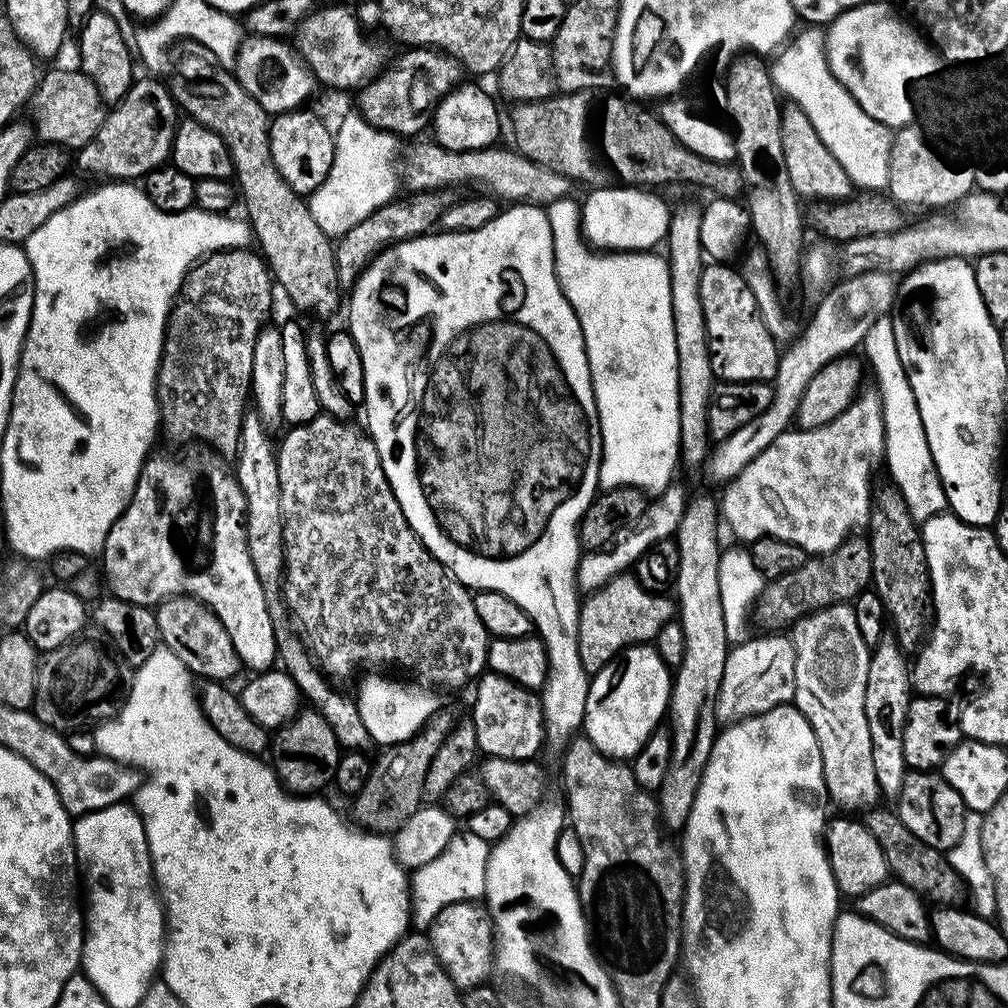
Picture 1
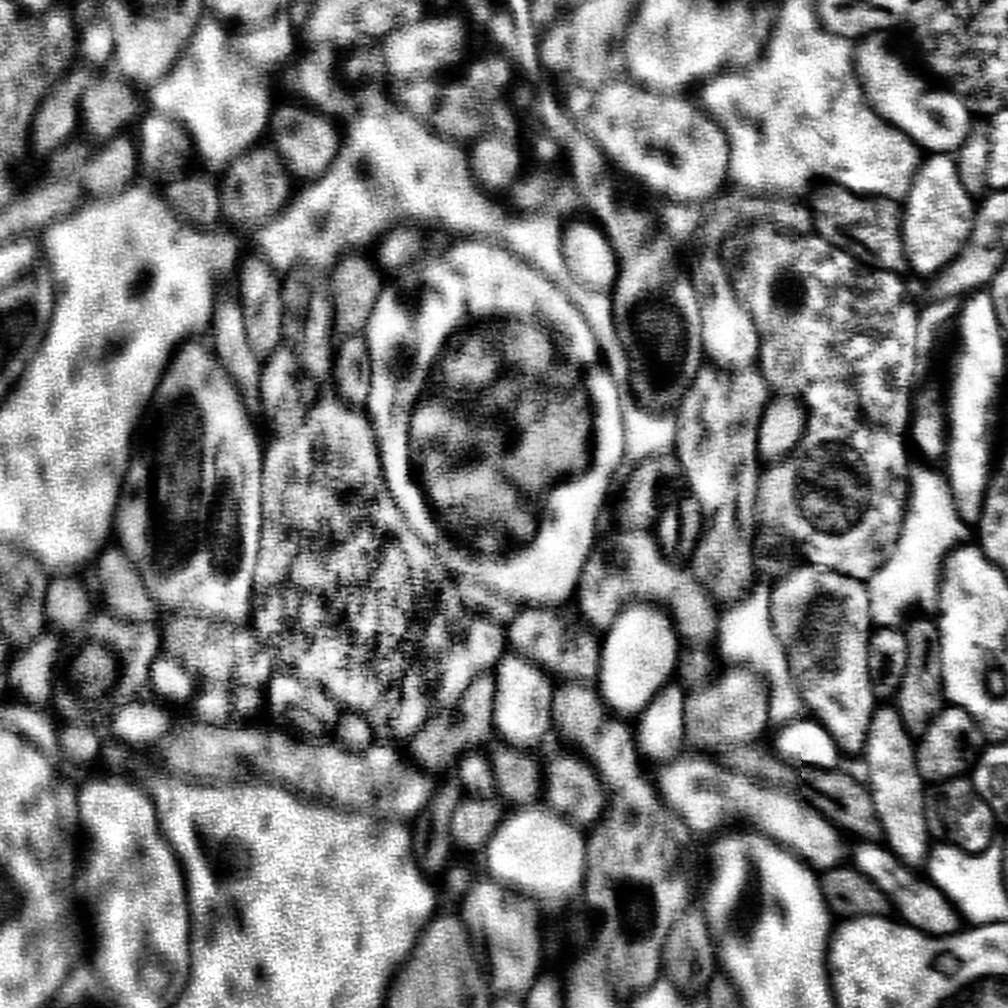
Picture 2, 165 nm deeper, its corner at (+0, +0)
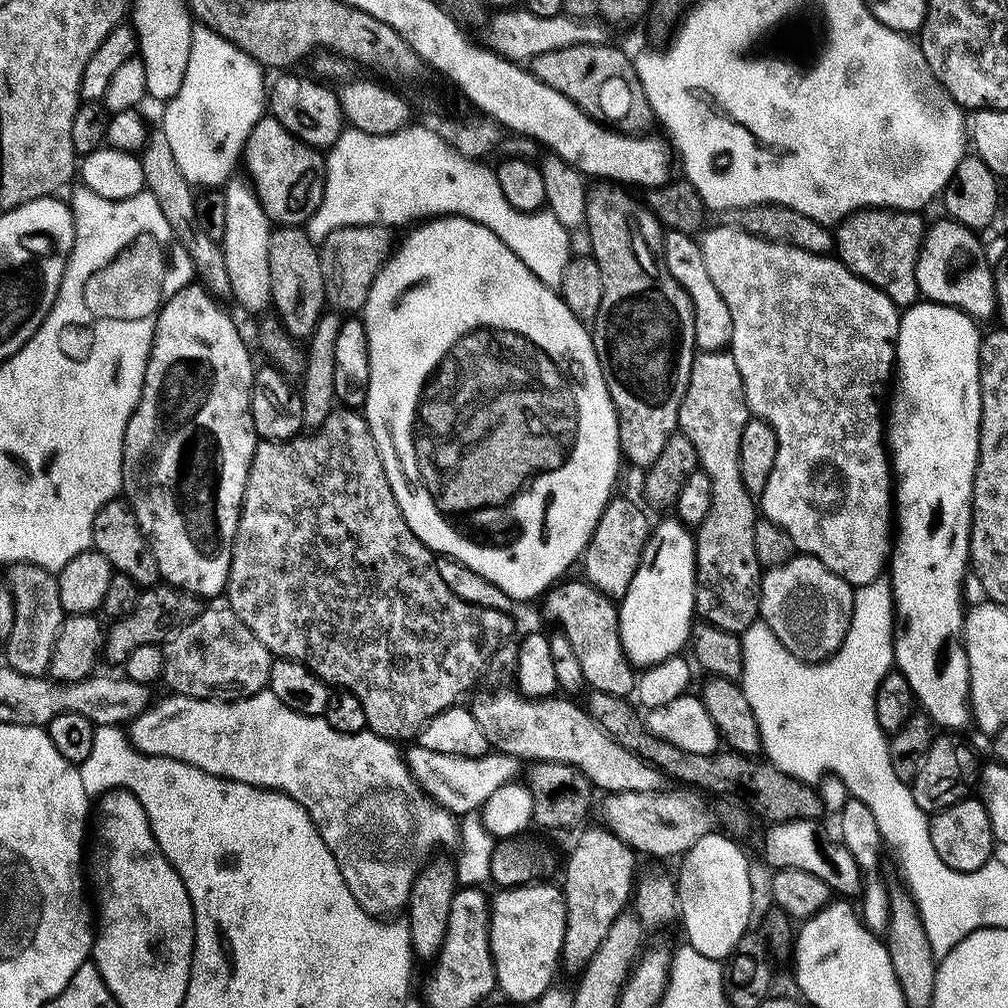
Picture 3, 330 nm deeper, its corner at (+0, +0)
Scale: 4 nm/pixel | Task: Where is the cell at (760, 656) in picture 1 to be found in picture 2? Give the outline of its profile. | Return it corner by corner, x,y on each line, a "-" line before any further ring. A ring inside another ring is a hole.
732,670
729,676
721,675
711,686
688,696
686,710
687,743
696,748
728,748
731,744
744,746
752,740
767,724
770,724
770,692
764,689
757,673
752,670

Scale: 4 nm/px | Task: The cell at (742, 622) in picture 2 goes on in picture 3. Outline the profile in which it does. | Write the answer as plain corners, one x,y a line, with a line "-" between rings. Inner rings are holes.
881,578
871,580
869,584
859,585
855,589
850,630
846,634
842,646
834,655
829,656
826,660
820,660
816,664
807,664
804,660
799,660
794,654
790,654
790,650
786,650
786,646
782,646
782,642
774,634
774,630
770,630
770,626
766,626
763,622
752,624
743,632
740,636
740,645
742,646
742,666
744,669
740,675
739,683
743,687
750,706
754,709
754,718
758,718
758,730
762,734
762,742
764,743
762,752
766,757
767,763
774,765
778,770
782,770
794,778
798,778
803,784
810,785
815,785
817,783
816,780
822,779
827,772
833,772
848,787
849,793
847,795
859,800
862,804
865,802
906,802
906,798
914,798
911,787
901,782
898,774
894,774
894,766
890,766
890,754
888,753
889,737
878,726
878,718
876,717
878,682
882,682
884,675
893,671
894,668
894,657
892,655
893,627
894,601
892,599
892,585
887,579

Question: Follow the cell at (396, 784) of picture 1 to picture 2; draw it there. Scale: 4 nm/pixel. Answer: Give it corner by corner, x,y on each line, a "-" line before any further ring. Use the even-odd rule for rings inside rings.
485,674
470,682
466,694
462,694
462,698
455,706
433,715
432,719
411,737
412,756
417,760
415,763
421,769
432,773
446,767
447,764
455,765
461,754
475,753
479,749
476,747
486,743
488,735
493,735
494,725
491,714
495,696
495,675

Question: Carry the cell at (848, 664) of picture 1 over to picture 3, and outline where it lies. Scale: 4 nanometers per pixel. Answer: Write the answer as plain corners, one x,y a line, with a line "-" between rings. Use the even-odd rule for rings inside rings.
797,554
790,562
767,569
760,577
759,619
794,654
807,664
834,655
842,646
852,621
854,588
831,572
818,558

